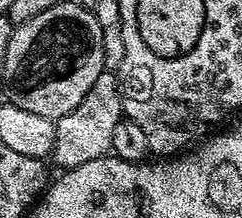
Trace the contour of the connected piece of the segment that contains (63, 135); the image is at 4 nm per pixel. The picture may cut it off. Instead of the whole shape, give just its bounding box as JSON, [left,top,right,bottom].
[50,70,123,170]

